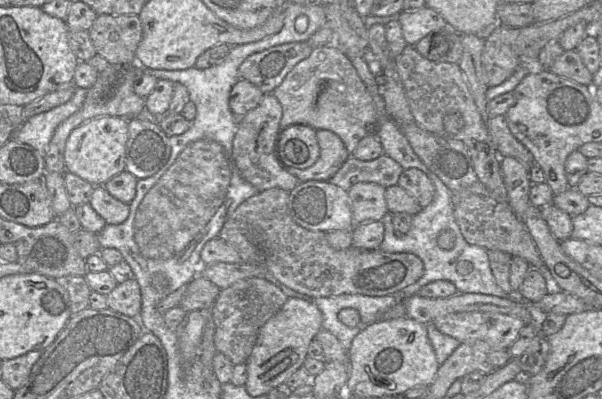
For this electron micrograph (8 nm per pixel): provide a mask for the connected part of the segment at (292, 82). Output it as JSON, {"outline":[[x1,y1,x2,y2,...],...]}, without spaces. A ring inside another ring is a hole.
{"outline":[[329,44,312,50,311,54,298,62,287,73,281,84,272,94,282,106,280,132,293,124,304,124,315,130,329,130,340,137,349,155,352,155,360,140,376,135,379,117,371,94,351,64,350,59,335,45]]}

